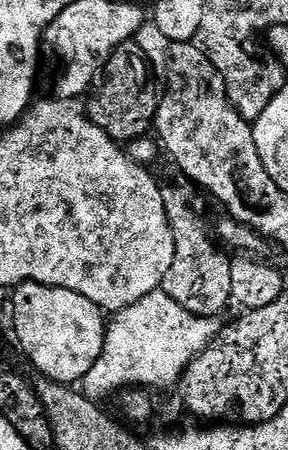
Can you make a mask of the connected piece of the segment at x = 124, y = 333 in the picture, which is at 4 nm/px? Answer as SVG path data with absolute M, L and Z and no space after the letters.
M162 289L129 305L123 311L114 312L112 319L115 320L106 324L103 352L93 369L89 369L86 386L109 391L113 387L122 388L124 385L134 384L131 382L142 375L147 379L167 379L170 375L179 377L201 350L200 316L177 305L177 301L173 301L173 297L169 297Z

